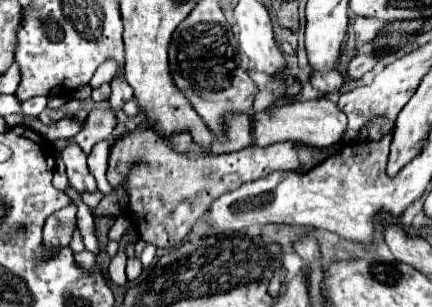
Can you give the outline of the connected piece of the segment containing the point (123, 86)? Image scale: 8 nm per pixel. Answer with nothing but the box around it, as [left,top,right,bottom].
[109,78,133,110]

